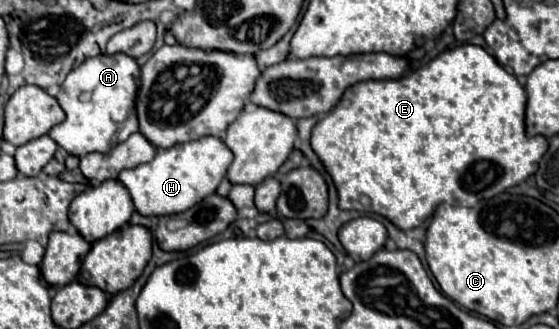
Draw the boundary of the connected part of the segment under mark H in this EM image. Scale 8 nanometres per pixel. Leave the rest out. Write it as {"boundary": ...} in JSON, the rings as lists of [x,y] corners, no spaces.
{"boundary":[[[216,137],[176,143],[172,149],[160,149],[158,155],[136,169],[122,171],[118,181],[128,189],[134,207],[140,215],[162,217],[182,213],[216,191],[232,163],[232,151]]]}

